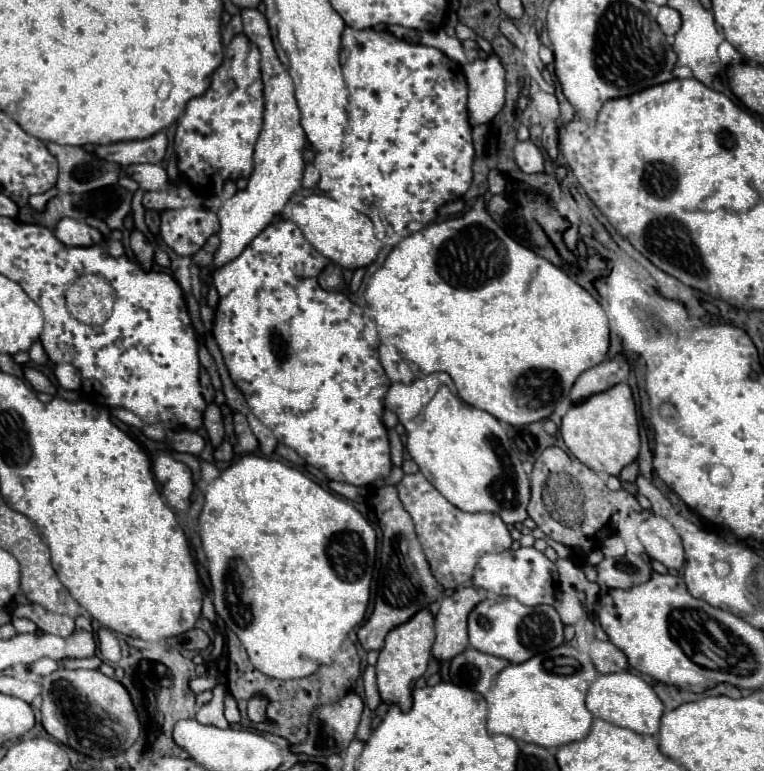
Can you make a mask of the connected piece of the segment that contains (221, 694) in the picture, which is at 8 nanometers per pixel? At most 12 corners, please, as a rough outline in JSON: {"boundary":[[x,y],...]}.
{"boundary":[[223,684],[213,688],[213,700],[197,710],[201,724],[229,728],[223,716]]}

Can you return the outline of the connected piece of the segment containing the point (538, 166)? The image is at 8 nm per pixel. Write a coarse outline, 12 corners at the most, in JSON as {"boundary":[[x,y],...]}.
{"boundary":[[531,140],[517,142],[517,166],[525,174],[545,170],[545,158]]}

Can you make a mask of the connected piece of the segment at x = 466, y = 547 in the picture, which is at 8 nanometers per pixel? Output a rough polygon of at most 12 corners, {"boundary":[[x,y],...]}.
{"boundary":[[421,472],[397,484],[431,572],[467,584],[513,544],[497,514],[461,512]]}

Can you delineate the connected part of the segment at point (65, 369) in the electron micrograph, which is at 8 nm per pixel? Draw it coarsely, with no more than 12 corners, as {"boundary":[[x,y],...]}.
{"boundary":[[55,366],[55,378],[67,390],[79,390],[79,370]]}

